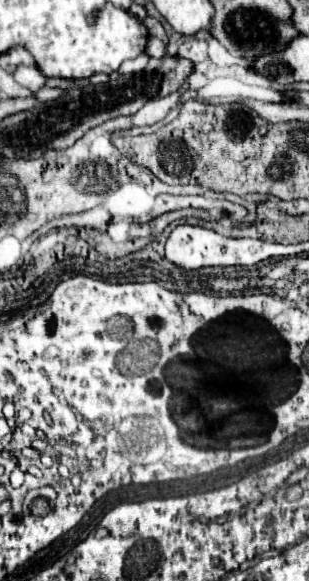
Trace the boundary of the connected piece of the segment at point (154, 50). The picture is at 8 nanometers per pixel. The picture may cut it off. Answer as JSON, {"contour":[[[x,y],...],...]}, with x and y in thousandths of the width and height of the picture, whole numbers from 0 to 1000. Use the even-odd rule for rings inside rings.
{"contour":[[[489,62],[489,65],[482,65],[482,76],[476,76],[476,93],[495,96],[495,100],[534,96],[534,79],[528,79],[528,72],[521,72],[515,65]]]}

